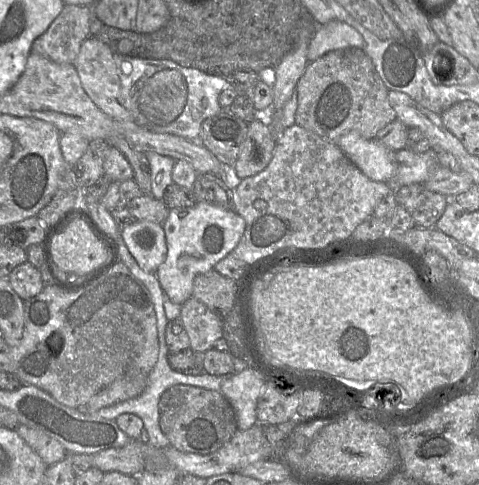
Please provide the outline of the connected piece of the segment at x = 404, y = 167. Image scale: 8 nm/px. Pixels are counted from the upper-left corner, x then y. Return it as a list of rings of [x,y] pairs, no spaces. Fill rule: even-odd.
[[[408,148],[395,152],[396,172],[387,182],[392,191],[413,183],[424,183],[438,166],[437,152],[415,153]]]

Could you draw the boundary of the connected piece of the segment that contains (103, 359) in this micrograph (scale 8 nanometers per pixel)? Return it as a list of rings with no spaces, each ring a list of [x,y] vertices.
[[[122,262],[116,264],[105,274],[95,280],[86,288],[69,292],[57,286],[45,286],[36,296],[24,301],[24,330],[20,343],[16,346],[7,346],[6,353],[14,363],[14,373],[22,385],[32,385],[50,394],[59,403],[78,408],[85,406],[97,393],[110,384],[127,375],[149,374],[158,361],[158,329],[151,295],[146,286],[136,278]]]

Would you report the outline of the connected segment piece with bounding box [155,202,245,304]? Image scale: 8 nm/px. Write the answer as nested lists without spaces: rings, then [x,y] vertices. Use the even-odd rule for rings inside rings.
[[[196,202],[190,207],[169,209],[168,216],[162,226],[167,253],[165,260],[159,265],[155,274],[165,295],[173,303],[183,304],[192,296],[195,277],[213,269],[218,261],[231,253],[237,246],[245,230],[245,220],[233,209],[224,209],[207,202]]]

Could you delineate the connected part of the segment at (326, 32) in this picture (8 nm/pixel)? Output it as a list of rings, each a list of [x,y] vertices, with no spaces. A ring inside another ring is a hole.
[[[332,20],[323,25],[317,25],[308,46],[307,58],[312,62],[324,54],[338,49],[363,49],[362,35],[350,25]]]

